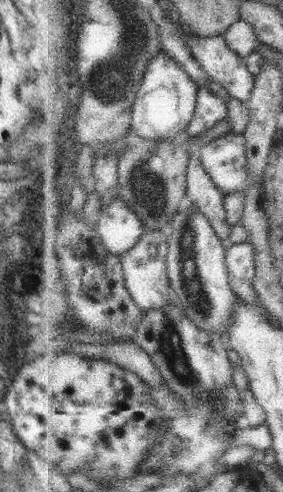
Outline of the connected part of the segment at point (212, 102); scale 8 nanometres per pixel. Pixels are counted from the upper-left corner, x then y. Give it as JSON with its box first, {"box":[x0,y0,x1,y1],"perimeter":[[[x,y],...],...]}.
{"box":[186,86,229,140],"perimeter":[[[205,86],[200,87],[198,112],[189,125],[186,135],[193,140],[201,138],[207,130],[215,128],[221,120],[229,117],[229,104],[225,98],[221,98]]]}

